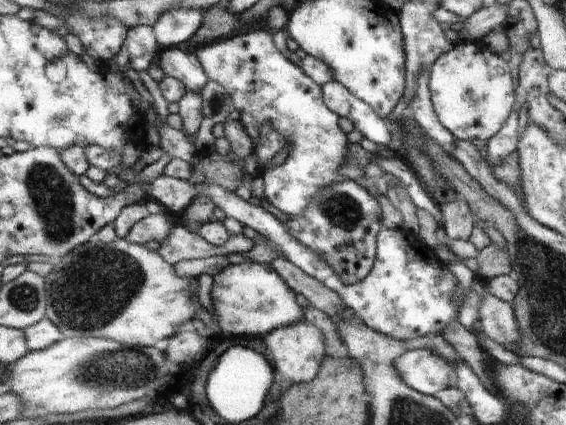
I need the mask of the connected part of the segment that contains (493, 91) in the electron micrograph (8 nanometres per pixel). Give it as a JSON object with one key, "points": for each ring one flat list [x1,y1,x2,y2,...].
{"points":[[458,40,436,58,429,70,429,89,441,123,461,141,496,136,514,108,514,82,508,64,476,40]]}

